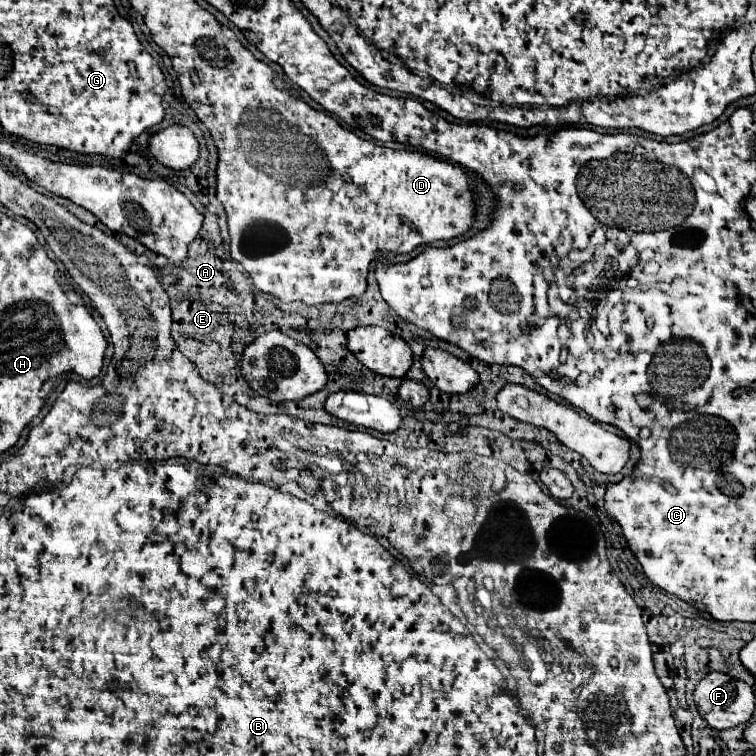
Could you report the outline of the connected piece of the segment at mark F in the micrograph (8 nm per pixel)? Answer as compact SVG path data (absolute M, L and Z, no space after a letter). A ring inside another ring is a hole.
M725 673L705 675L695 689L695 703L701 717L713 729L731 729L747 723L753 715L753 691L747 683Z

